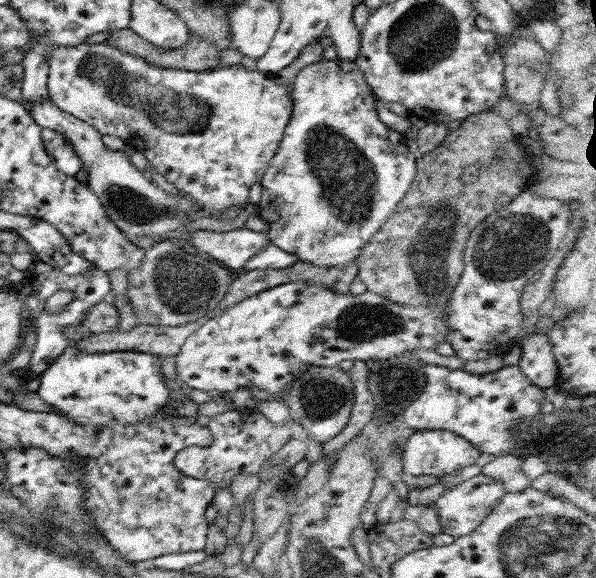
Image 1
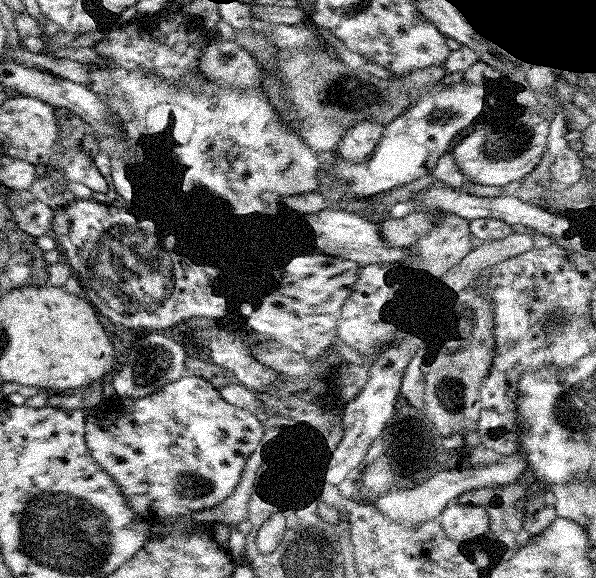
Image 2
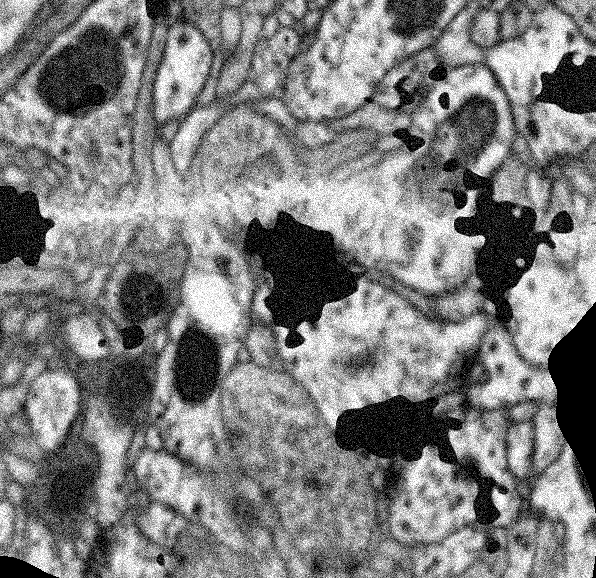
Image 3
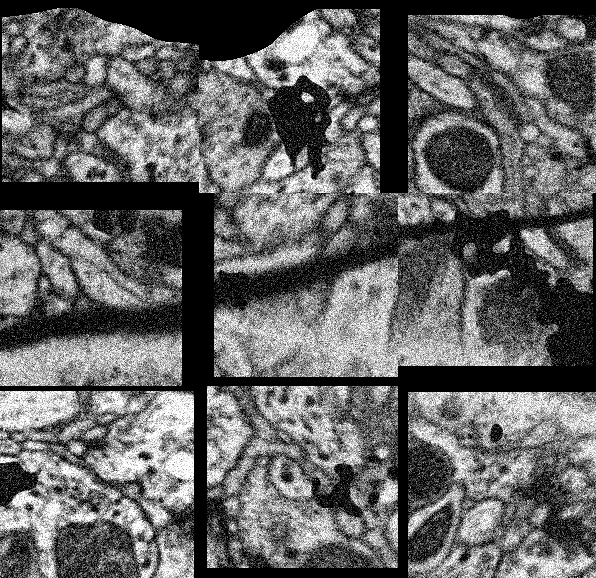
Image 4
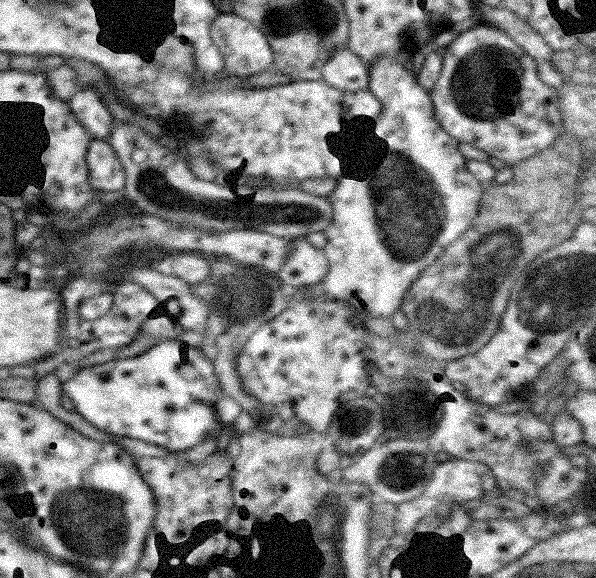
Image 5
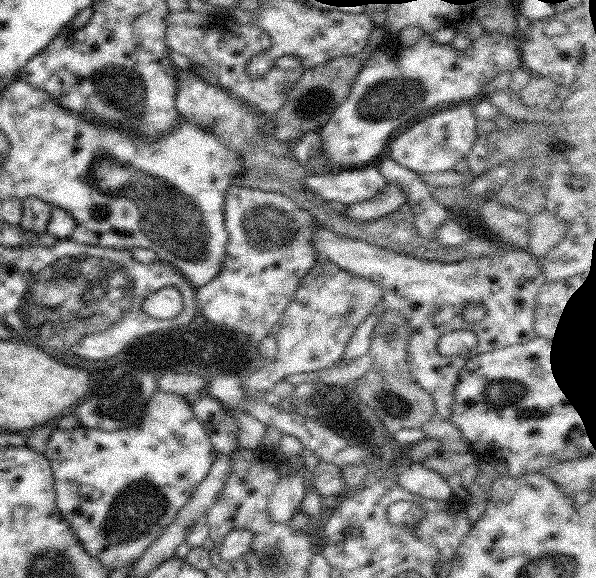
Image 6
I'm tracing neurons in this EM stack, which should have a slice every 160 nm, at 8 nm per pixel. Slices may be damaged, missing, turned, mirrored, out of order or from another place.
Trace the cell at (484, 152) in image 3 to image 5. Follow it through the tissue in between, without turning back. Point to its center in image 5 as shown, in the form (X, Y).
(295, 132)

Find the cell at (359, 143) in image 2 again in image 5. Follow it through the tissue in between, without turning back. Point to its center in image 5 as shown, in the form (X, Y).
(346, 73)

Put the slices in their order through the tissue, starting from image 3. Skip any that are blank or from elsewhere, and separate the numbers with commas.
3, 1, 5, 4, 2, 6

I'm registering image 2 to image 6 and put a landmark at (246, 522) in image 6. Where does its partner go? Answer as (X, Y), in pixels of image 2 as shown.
(285, 517)

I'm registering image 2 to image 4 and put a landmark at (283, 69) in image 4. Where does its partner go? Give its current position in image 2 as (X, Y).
(373, 21)

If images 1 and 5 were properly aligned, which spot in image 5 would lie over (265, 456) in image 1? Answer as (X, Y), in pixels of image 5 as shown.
(291, 469)

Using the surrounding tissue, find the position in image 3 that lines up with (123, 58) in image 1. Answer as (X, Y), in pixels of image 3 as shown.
(489, 146)

